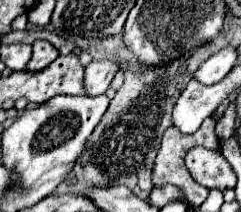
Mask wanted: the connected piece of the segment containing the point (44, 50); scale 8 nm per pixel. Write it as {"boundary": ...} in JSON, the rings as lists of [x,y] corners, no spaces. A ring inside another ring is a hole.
{"boundary":[[[36,40],[32,44],[32,48],[34,48],[34,52],[32,52],[32,58],[26,66],[26,70],[30,70],[30,72],[44,70],[48,64],[52,64],[52,60],[58,58],[58,50],[48,40]]]}

